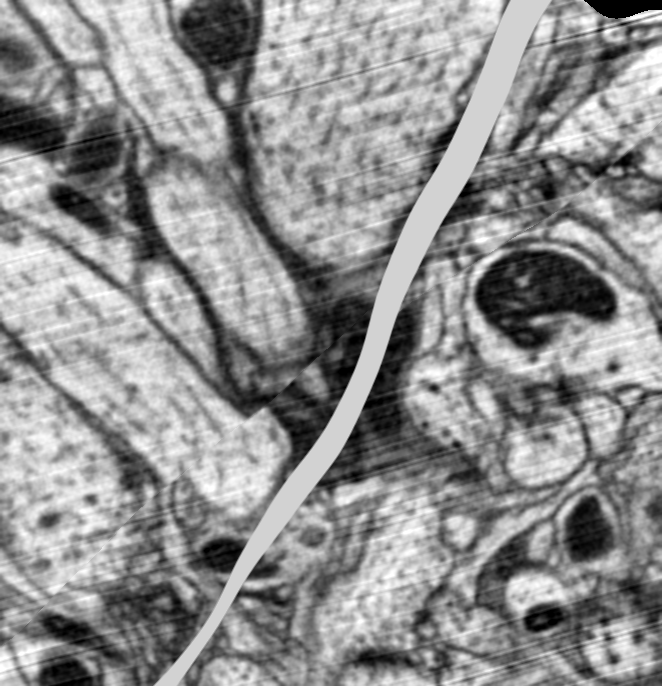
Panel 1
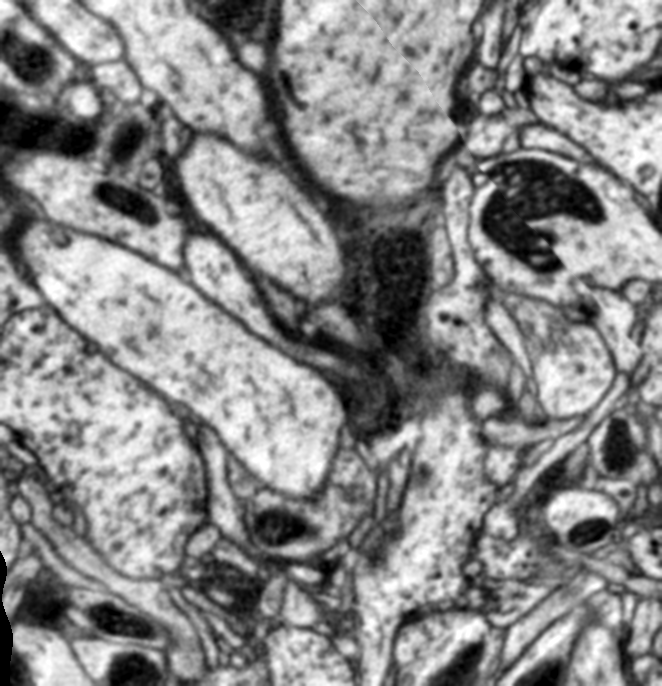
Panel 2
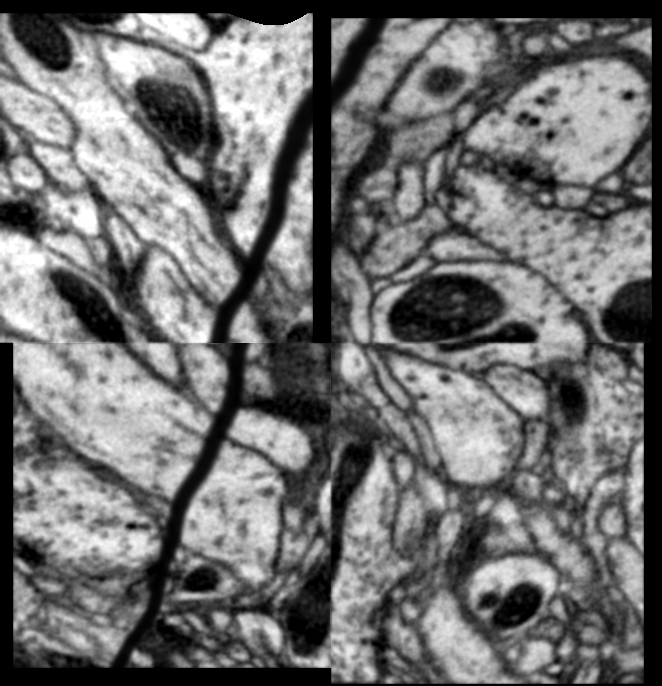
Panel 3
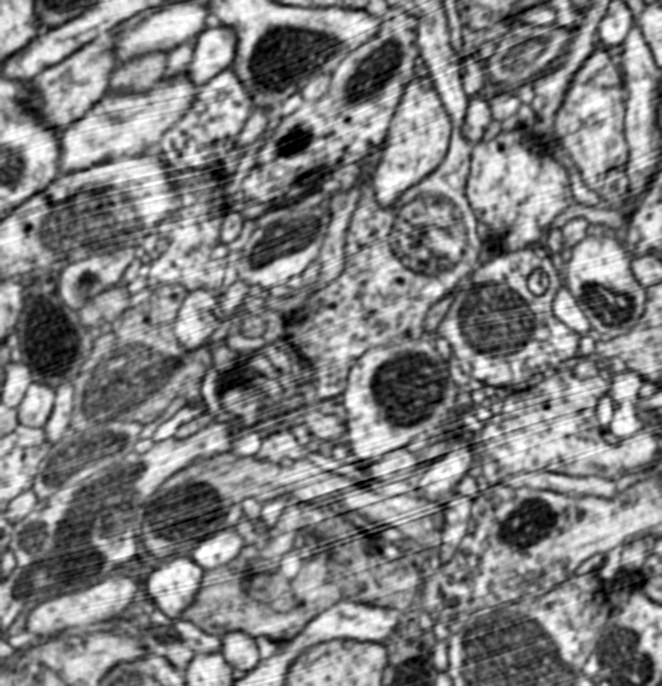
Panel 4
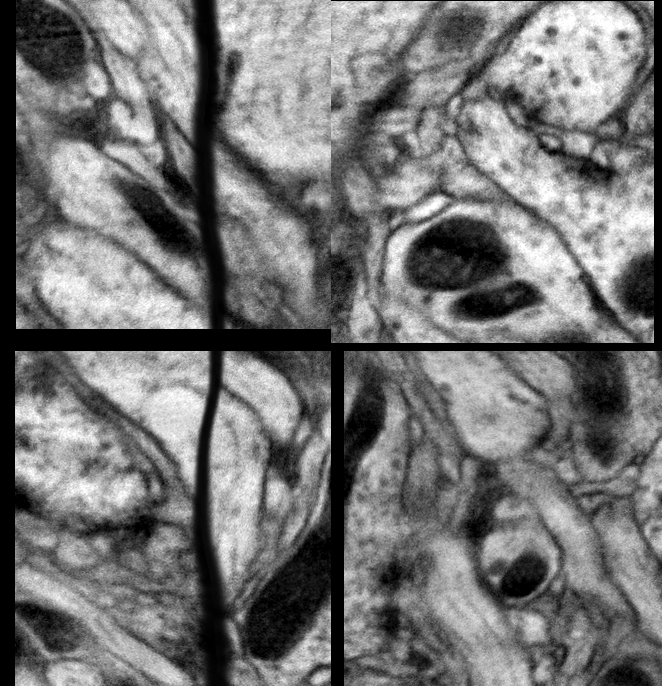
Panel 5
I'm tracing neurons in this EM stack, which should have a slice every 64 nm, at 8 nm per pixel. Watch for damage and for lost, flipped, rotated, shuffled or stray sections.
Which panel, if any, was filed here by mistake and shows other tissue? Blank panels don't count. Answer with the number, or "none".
4

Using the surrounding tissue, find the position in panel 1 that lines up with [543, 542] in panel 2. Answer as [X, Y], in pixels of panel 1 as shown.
[500, 618]

